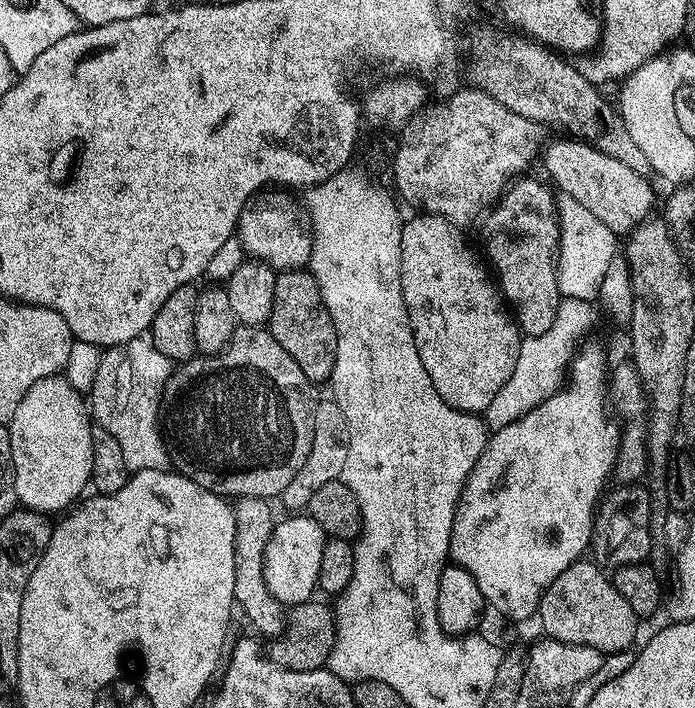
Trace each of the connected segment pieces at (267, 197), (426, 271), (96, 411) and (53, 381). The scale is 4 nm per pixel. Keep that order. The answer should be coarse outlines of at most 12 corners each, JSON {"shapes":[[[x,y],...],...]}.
{"shapes":[[[292,196],[255,197],[240,215],[249,257],[277,270],[312,262],[312,229]],[[457,225],[400,229],[418,358],[484,414],[522,333]],[[151,335],[100,356],[88,404],[129,473],[169,467]],[[66,378],[40,379],[7,425],[10,484],[43,515],[93,470],[92,422]]]}

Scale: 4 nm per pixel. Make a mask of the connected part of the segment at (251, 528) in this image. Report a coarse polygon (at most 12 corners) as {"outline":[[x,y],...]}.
{"outline":[[267,499],[235,501],[234,594],[261,637],[280,638],[286,608],[270,594]]}

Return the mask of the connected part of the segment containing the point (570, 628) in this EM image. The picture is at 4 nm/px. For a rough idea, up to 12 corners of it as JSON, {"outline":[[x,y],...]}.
{"outline":[[581,558],[543,592],[549,639],[605,654],[635,645],[639,619]]}

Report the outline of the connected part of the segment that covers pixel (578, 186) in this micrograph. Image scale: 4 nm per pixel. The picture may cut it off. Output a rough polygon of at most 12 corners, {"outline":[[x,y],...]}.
{"outline":[[591,143],[543,149],[547,179],[612,232],[651,213],[649,181]]}

